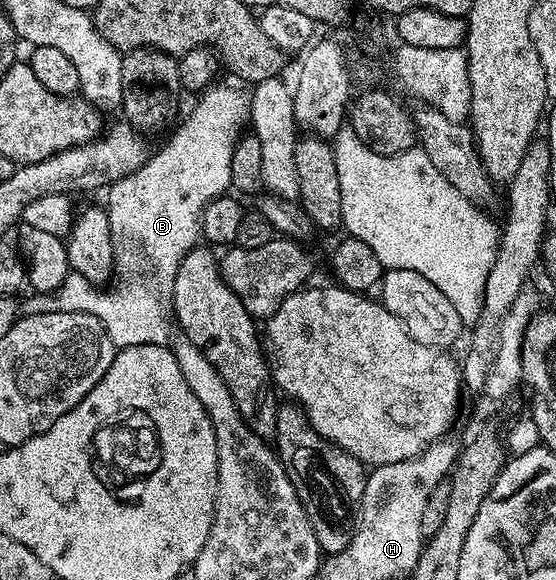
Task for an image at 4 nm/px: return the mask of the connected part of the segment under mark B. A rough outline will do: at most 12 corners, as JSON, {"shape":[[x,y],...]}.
{"shape":[[215,85],[104,209],[118,286],[71,273],[23,315],[171,341],[168,283],[231,189],[250,100]]}

